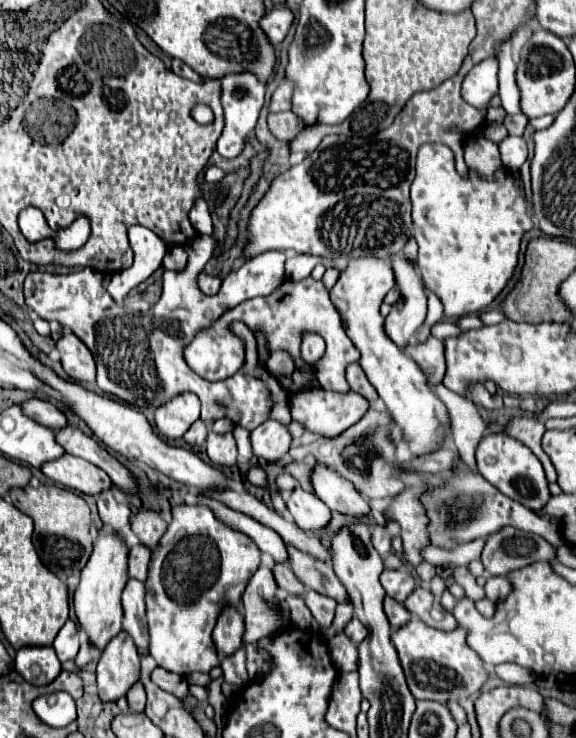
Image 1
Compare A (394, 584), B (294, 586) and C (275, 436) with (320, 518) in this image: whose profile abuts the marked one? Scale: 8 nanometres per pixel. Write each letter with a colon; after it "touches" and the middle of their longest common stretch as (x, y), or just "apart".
A: apart
B: apart
C: apart

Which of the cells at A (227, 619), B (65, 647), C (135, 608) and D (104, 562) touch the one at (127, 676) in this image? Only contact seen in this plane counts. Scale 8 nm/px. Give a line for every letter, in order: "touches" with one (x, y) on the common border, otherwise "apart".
A: apart
B: apart
C: touches (132, 640)
D: touches (108, 642)

